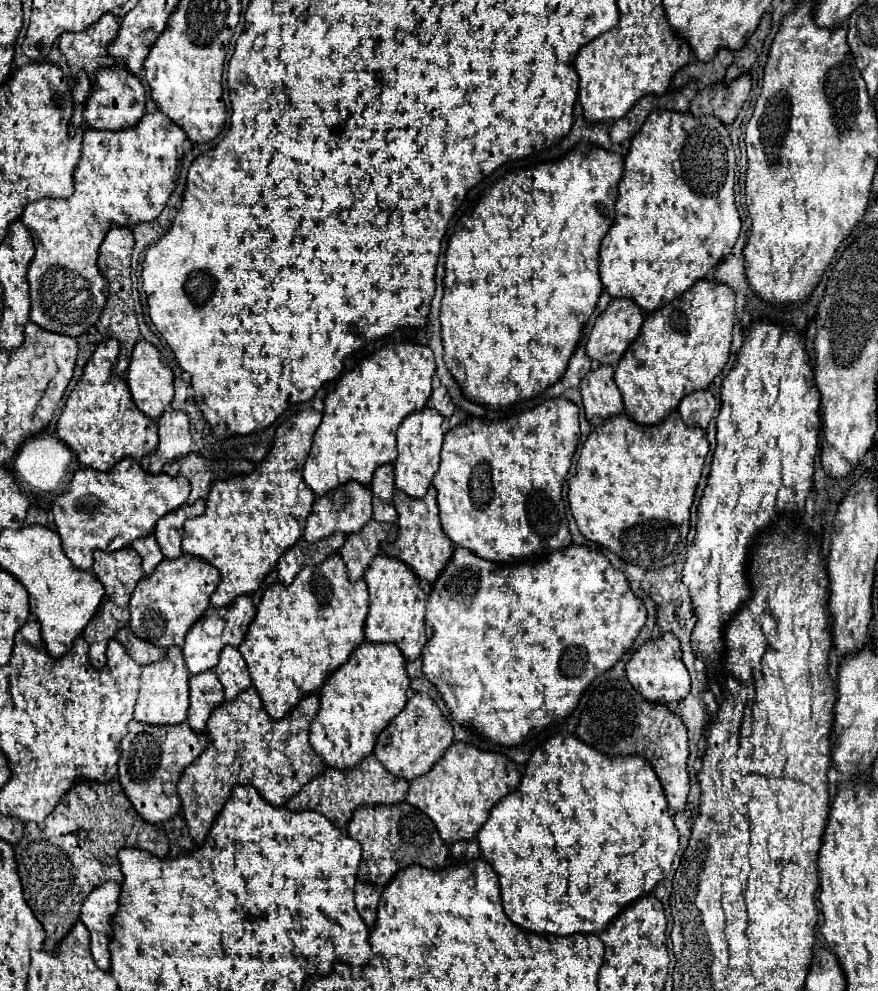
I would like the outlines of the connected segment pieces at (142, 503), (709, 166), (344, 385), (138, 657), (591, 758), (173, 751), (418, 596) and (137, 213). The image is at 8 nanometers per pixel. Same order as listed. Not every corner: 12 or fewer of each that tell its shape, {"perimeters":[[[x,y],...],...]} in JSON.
{"perimeters":[[[130,457],[52,503],[68,559],[150,535],[190,481]],[[712,115],[632,137],[600,279],[644,313],[740,233],[734,145]],[[390,341],[324,399],[304,463],[324,495],[368,485],[426,407],[434,353]],[[128,625],[116,633],[138,665],[154,663],[166,649],[136,637]],[[574,733],[476,839],[506,915],[604,931],[666,879],[648,759]],[[132,719],[118,781],[148,823],[180,811],[176,783],[206,749],[186,721]],[[398,559],[366,569],[366,641],[408,661],[426,645],[426,593]],[[84,131],[68,199],[28,203],[30,321],[98,321],[108,225],[162,213],[186,133]]]}

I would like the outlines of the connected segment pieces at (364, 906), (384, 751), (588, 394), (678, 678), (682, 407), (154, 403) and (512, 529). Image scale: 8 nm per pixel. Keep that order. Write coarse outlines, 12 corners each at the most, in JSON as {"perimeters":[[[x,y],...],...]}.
{"perimeters":[[[358,881],[354,887],[358,913],[366,925],[376,921],[382,889]],[[414,693],[378,735],[392,775],[428,773],[454,741],[434,699]],[[598,365],[580,383],[590,421],[624,411],[610,365]],[[674,633],[648,639],[626,663],[644,699],[684,699],[690,675]],[[710,389],[686,395],[678,405],[684,423],[708,427],[716,401]],[[144,339],[126,373],[136,407],[158,419],[174,397],[174,373]],[[564,397],[444,435],[444,533],[494,563],[570,545]]]}

